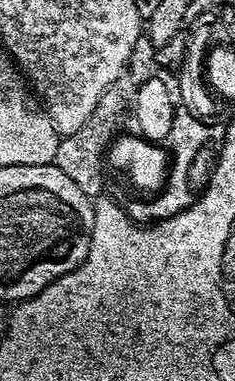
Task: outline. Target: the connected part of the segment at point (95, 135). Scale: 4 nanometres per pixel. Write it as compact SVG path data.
M148 38L137 40L128 68L123 74L119 74L119 78L115 78L115 82L111 82L111 86L107 86L107 90L103 90L99 102L95 102L95 110L91 110L91 118L87 118L87 122L83 122L83 126L79 126L75 134L61 137L55 163L59 170L63 170L63 174L67 174L67 178L71 178L71 182L75 182L75 186L79 186L79 190L83 190L83 194L91 198L100 197L104 193L101 191L105 188L109 147L118 135L117 127L121 124L121 115L130 111L137 91L154 75L154 51L155 45Z

